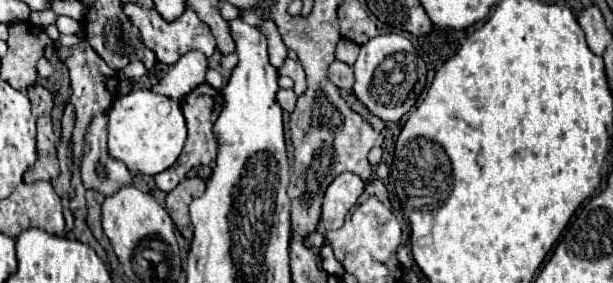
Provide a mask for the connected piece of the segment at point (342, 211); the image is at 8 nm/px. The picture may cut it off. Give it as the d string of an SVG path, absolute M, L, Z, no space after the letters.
M340 173L326 189L322 203L322 225L326 231L340 229L346 213L356 205L364 191L364 181L354 173Z

